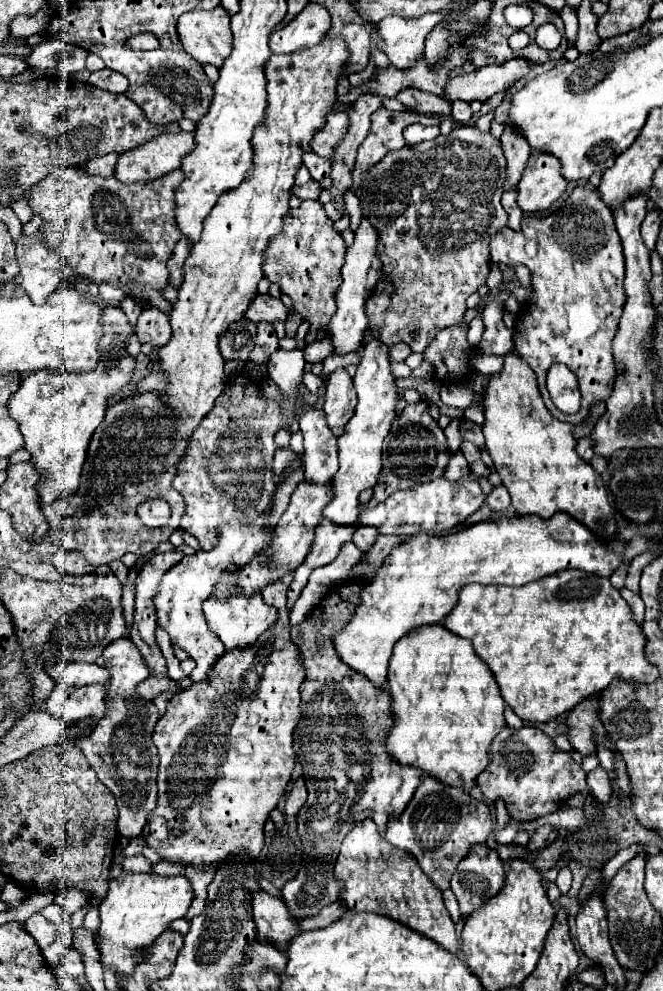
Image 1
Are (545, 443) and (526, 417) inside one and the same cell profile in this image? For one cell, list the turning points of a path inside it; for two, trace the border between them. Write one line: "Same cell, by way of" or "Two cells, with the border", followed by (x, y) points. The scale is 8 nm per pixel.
Same cell, by way of (534, 435)

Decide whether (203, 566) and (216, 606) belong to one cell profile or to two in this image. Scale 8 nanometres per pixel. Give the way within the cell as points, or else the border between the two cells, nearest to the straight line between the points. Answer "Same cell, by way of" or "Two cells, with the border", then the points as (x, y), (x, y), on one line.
Two cells, with the border (210, 633), (209, 627), (206, 626), (205, 616), (202, 614), (203, 601), (206, 601), (214, 594), (224, 572), (234, 571)

